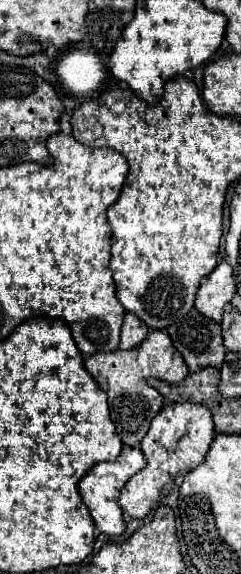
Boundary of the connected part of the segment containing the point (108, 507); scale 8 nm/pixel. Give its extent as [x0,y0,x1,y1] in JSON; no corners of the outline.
[79,445,147,537]

